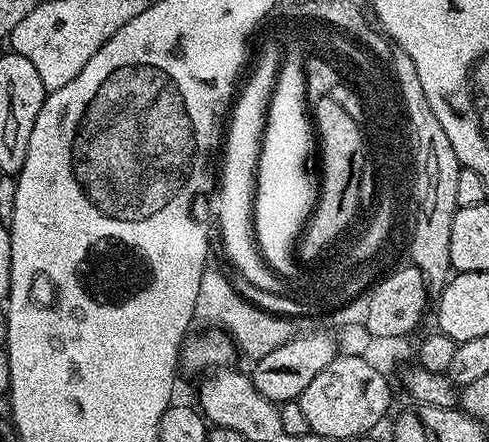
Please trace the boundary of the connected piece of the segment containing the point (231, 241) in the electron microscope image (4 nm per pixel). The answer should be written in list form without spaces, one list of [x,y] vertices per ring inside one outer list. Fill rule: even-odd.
[[[276,33],[270,39],[272,41],[266,43],[264,53],[260,57],[262,63],[254,75],[254,81],[246,89],[246,95],[242,97],[238,111],[236,111],[236,119],[234,119],[234,127],[232,127],[232,135],[230,135],[230,145],[228,145],[228,167],[226,167],[226,177],[224,177],[224,189],[220,195],[222,201],[220,201],[220,213],[216,216],[216,225],[218,230],[220,229],[224,249],[237,271],[258,290],[268,293],[267,295],[275,295],[285,292],[286,283],[283,283],[281,280],[283,278],[262,258],[253,234],[260,123],[262,123],[266,97],[270,93],[270,83],[274,77],[276,61],[278,61],[278,51],[280,51],[278,41],[282,41],[284,37],[278,37],[278,33]]]

